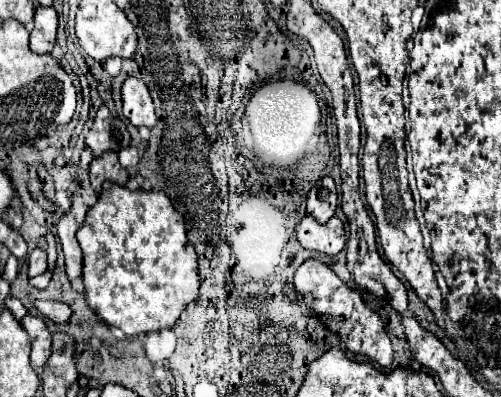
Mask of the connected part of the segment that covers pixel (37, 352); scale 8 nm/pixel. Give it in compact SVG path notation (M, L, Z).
M26 314L20 320L20 324L22 324L22 328L26 328L26 332L30 336L30 344L32 344L30 358L32 358L34 368L44 366L50 352L52 352L52 334L50 334L48 326L40 318L36 318L32 314Z

